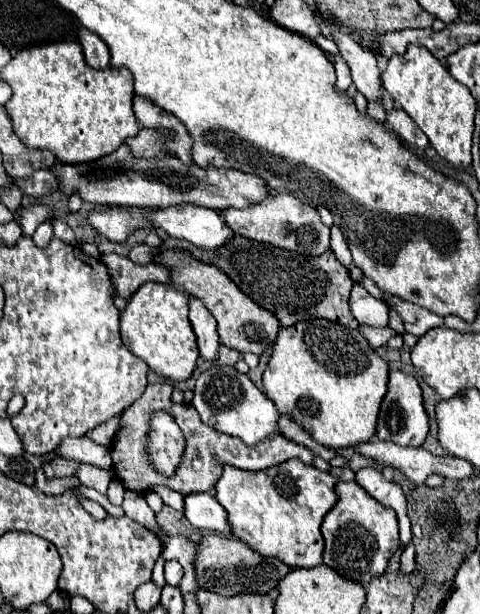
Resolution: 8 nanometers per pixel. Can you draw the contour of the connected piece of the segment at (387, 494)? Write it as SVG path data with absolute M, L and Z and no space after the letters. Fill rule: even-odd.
M363 468L357 472L357 482L383 506L389 506L397 512L399 520L399 536L401 536L401 546L405 546L411 540L411 522L407 516L407 498L399 484L393 480L387 480L379 470L375 468Z

